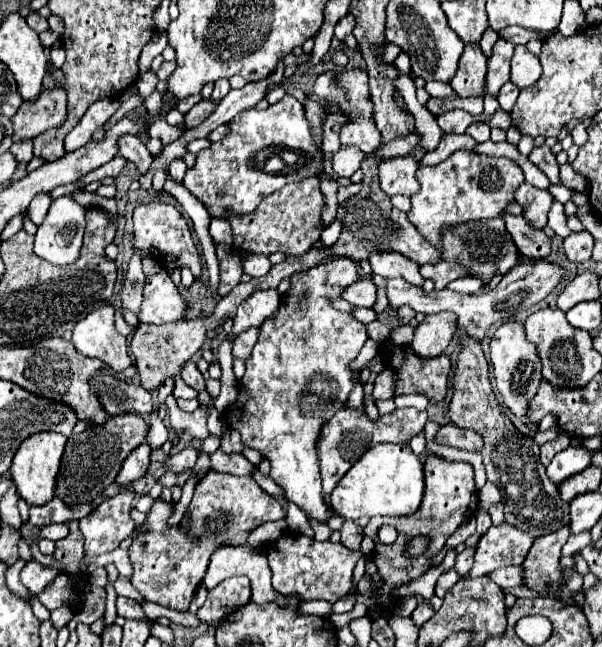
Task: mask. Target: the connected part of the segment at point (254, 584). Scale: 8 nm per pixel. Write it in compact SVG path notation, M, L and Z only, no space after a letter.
M239 544L239 546L221 546L209 562L207 574L203 578L203 586L207 590L215 588L219 582L223 582L229 576L245 574L251 580L251 598L255 602L279 602L279 592L273 590L271 586L271 570L267 566L267 556L249 546L249 544Z

